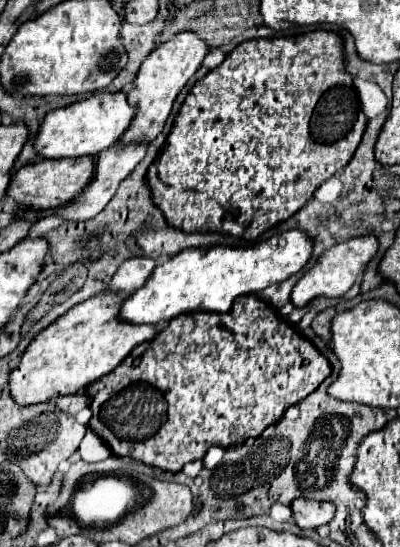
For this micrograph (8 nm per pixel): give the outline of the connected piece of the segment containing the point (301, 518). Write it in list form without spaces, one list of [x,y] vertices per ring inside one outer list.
[[[297,498],[291,502],[291,510],[299,528],[317,528],[321,524],[329,524],[329,520],[333,518],[335,506],[329,502]]]

